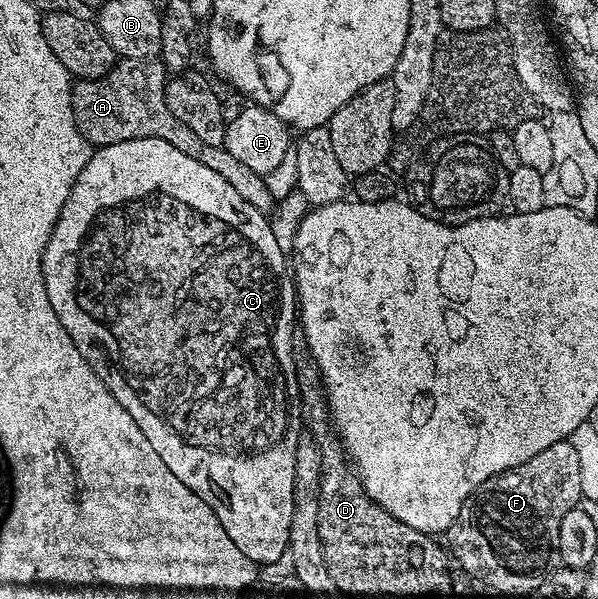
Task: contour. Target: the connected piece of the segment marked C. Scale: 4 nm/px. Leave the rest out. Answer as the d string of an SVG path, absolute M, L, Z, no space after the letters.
M143 137L139 140L120 141L118 144L111 144L106 147L98 146L94 150L93 155L87 161L87 165L83 165L83 173L79 173L75 185L71 185L71 193L59 213L59 221L55 221L55 229L43 249L43 257L41 258L41 272L43 273L43 285L47 289L47 301L51 301L51 309L55 309L55 317L59 317L63 329L67 329L75 349L79 349L79 353L83 353L83 357L89 362L94 373L103 381L103 385L107 385L107 389L115 397L115 401L119 401L119 405L123 405L123 409L127 409L127 413L131 413L135 425L139 425L139 429L143 429L143 437L147 437L151 449L155 449L155 453L159 453L163 465L167 465L167 469L171 469L171 473L175 473L175 477L179 481L183 481L183 485L187 485L187 489L191 489L191 493L203 497L203 501L207 501L207 505L211 505L211 509L215 513L215 517L219 517L219 525L223 525L227 537L231 537L231 541L235 541L236 547L252 563L258 565L277 563L280 559L284 560L286 558L288 531L291 529L293 490L295 489L296 445L303 430L303 400L301 386L297 384L297 360L295 350L293 351L293 331L295 335L295 320L299 315L297 296L286 252L285 255L281 252L281 243L277 240L276 234L278 235L278 232L267 218L267 215L260 212L259 209L255 209L254 205L249 205L247 201L243 201L239 194L231 189L231 185L220 177L219 173L207 169L207 166L200 161L187 157L187 155L183 154L183 151L175 149L174 145L166 141L154 137Z

